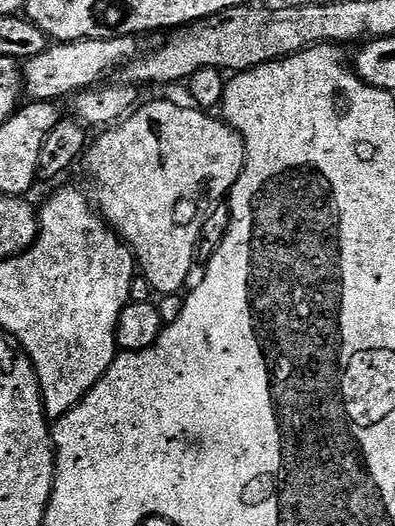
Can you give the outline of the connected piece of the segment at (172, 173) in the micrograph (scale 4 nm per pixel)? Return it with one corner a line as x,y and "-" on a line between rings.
147,102
135,107
122,122
116,122
114,126
104,129
99,139
90,143
89,149
85,154
85,163
91,169
91,174
95,177
95,194
97,199
97,209
103,215
103,219
107,221
107,225
127,243
131,249
138,269
141,271
142,277
149,280
152,291
156,295
179,294
182,286
186,284
187,277
191,274
191,269
197,266
197,251
199,248
199,237
201,236
201,224
205,224
205,220
209,216
209,212
215,206
220,205
230,195
233,184
241,176
243,165
247,159
247,149
243,143
243,138
227,125
226,122
218,117
212,116
206,110
192,108
190,105
178,106
175,102

